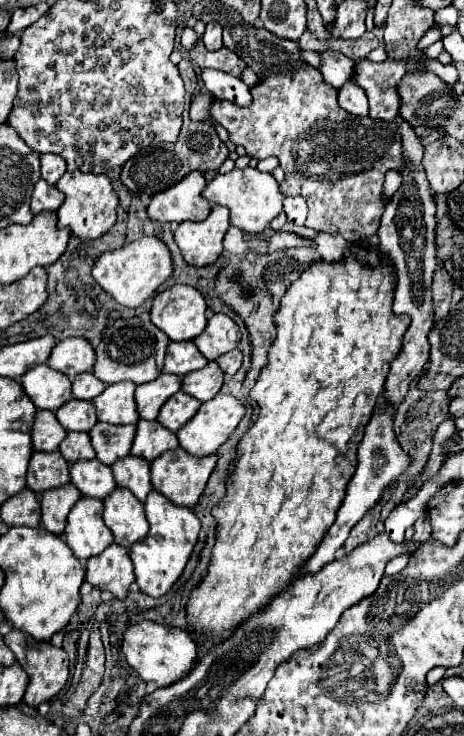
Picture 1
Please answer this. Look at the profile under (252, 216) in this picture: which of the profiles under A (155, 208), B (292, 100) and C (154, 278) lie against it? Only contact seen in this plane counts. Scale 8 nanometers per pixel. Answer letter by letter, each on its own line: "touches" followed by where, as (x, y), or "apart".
A: touches (205, 197)
B: touches (282, 190)
C: apart

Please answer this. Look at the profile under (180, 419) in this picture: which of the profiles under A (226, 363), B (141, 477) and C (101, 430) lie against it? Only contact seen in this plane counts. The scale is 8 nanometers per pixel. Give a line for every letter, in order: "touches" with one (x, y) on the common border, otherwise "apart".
A: apart
B: apart
C: apart

